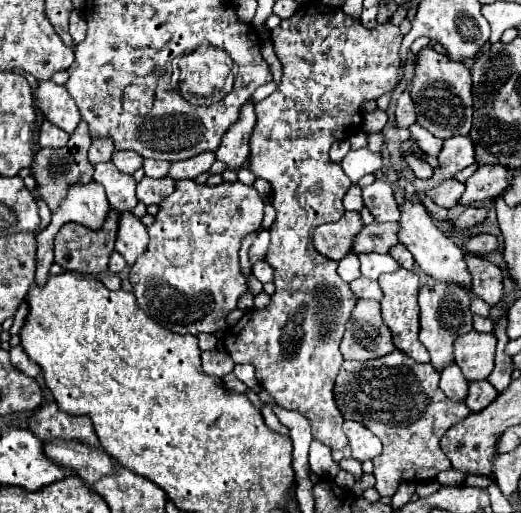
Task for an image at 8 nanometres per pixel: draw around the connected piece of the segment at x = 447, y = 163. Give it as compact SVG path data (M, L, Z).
M455 136L455 138L449 138L445 140L445 146L439 154L439 162L441 162L441 168L435 170L435 176L431 180L415 180L413 186L419 188L419 192L427 192L429 188L441 184L443 180L449 180L455 172L471 166L471 164L477 164L475 162L475 148L473 148L473 142L471 138L461 138L461 136Z

